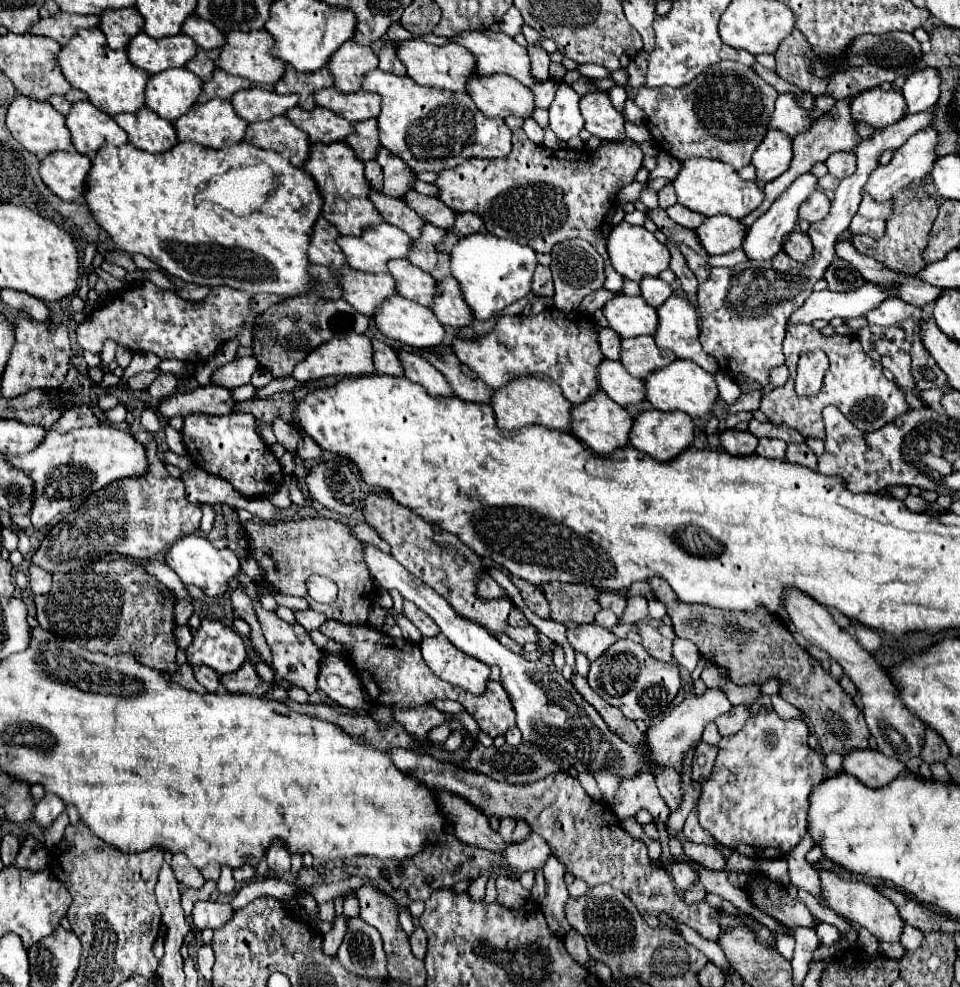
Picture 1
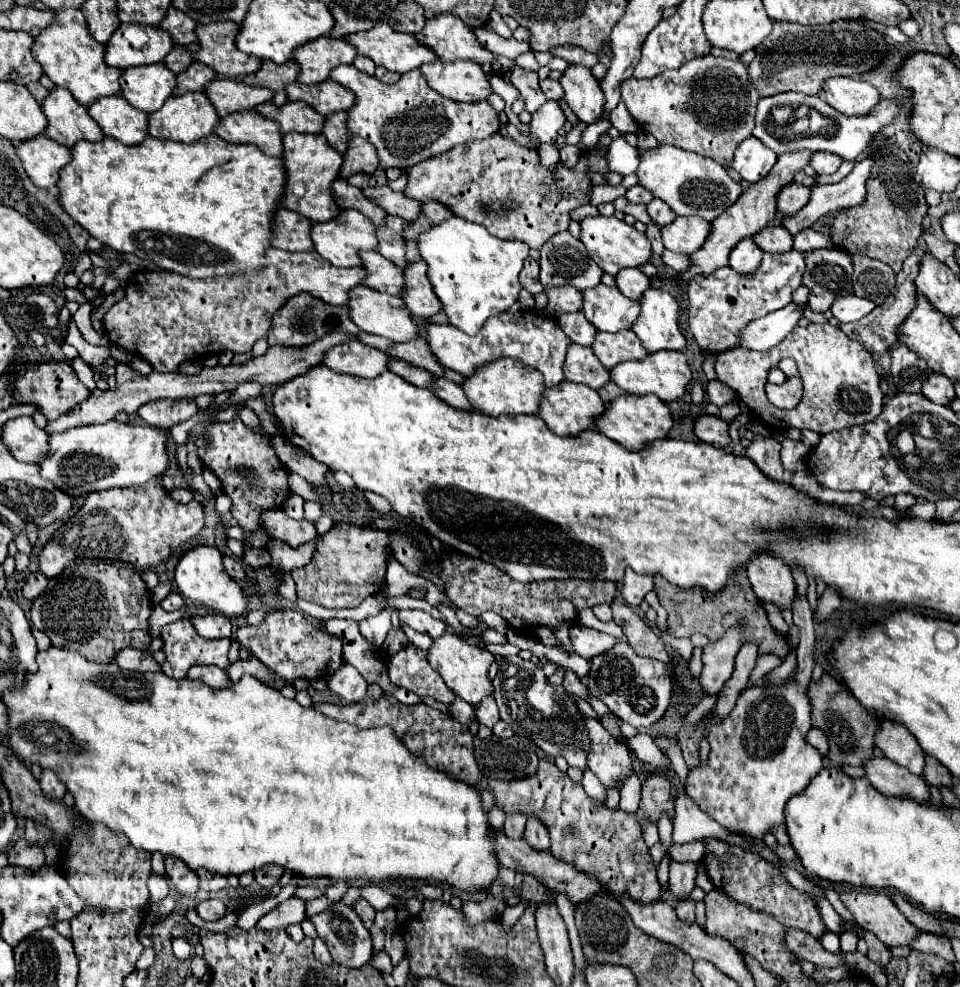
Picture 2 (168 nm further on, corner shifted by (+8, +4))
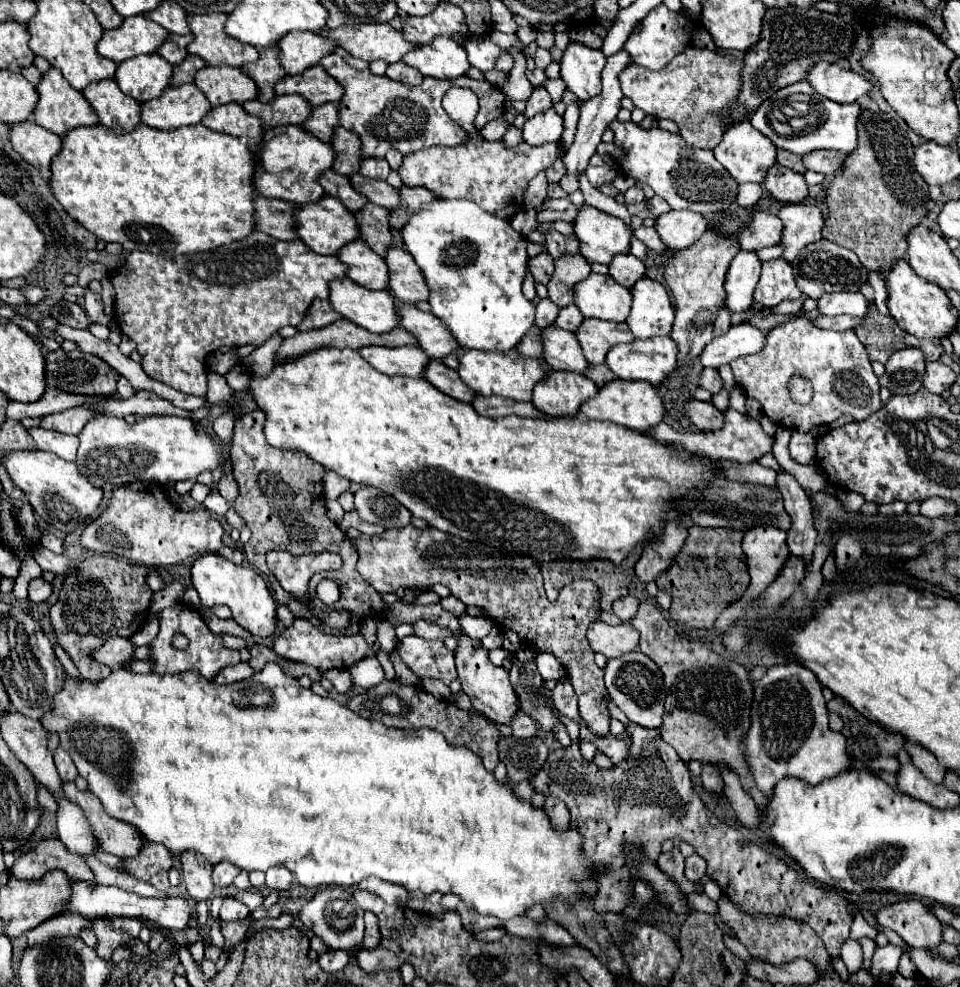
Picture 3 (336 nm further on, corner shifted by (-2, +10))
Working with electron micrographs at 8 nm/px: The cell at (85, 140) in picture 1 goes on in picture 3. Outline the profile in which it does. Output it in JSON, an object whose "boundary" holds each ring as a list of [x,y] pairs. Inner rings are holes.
{"boundary":[[[59,69],[47,71],[47,73],[43,75],[41,85],[37,87],[37,91],[39,91],[39,103],[37,103],[35,113],[33,113],[33,115],[35,115],[35,121],[37,121],[41,127],[53,131],[55,135],[65,137],[65,133],[69,133],[73,127],[99,125],[99,117],[97,117],[97,113],[93,111],[93,107],[87,103],[87,99],[85,99],[79,91],[75,91],[75,89],[65,81],[65,77],[63,77],[63,73],[59,73]]]}

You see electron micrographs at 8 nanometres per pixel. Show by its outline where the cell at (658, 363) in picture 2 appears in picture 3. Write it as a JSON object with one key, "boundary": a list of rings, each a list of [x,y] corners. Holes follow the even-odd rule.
{"boundary":[[[651,337],[649,341],[615,345],[607,365],[619,379],[649,381],[659,387],[677,371],[677,351],[679,347],[671,337]]]}

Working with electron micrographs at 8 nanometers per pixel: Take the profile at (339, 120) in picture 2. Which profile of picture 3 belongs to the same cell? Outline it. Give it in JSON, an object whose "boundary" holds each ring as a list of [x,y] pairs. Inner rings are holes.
{"boundary":[[[325,103],[321,107],[313,107],[313,117],[303,125],[307,131],[311,131],[317,139],[331,143],[333,141],[333,129],[339,125],[339,105],[337,103]]]}

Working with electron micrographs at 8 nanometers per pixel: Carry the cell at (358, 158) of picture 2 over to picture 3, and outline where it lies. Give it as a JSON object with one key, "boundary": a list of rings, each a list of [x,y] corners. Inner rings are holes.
{"boundary":[[[337,127],[335,137],[333,137],[333,149],[337,153],[333,171],[341,173],[341,175],[359,173],[363,155],[361,155],[361,137],[357,133],[353,133],[345,127]]]}

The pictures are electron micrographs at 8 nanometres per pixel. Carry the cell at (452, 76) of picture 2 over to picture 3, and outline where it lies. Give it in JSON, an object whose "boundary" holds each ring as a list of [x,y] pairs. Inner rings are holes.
{"boundary":[[[437,37],[433,45],[423,45],[413,53],[405,55],[403,61],[415,69],[419,69],[425,77],[453,81],[457,77],[465,77],[471,69],[465,49],[447,37]]]}

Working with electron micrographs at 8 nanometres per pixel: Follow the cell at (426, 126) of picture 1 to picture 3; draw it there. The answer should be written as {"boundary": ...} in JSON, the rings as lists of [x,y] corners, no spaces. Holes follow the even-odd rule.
{"boundary":[[[331,53],[321,61],[331,77],[335,77],[343,87],[345,95],[341,99],[339,123],[361,135],[363,141],[363,157],[379,157],[383,159],[389,149],[397,149],[407,155],[419,149],[447,145],[453,147],[457,143],[467,141],[467,135],[459,125],[445,113],[441,99],[451,87],[469,87],[479,97],[479,113],[475,119],[477,129],[481,129],[487,121],[499,117],[503,113],[503,93],[499,87],[491,87],[487,81],[475,81],[469,77],[461,77],[461,81],[437,81],[433,77],[425,77],[421,85],[401,85],[399,81],[391,81],[387,75],[373,75],[367,71],[357,71],[347,65],[339,55]]]}

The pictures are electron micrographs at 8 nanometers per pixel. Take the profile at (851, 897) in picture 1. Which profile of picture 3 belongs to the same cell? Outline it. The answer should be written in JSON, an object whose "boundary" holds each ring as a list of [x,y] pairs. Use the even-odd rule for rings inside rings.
{"boundary":[[[917,899],[885,905],[875,913],[875,919],[881,927],[893,929],[911,947],[923,949],[941,943],[941,923]]]}

